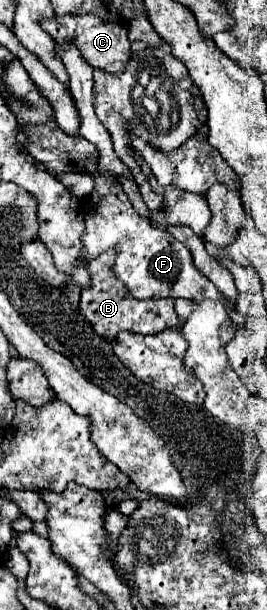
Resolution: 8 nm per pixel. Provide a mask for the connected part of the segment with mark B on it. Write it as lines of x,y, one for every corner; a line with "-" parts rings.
105,252
87,264
93,286
89,290
81,292
79,312
95,328
95,332
107,340
113,340
123,330
147,336
147,334
157,334
171,326
177,326
179,320
173,312
173,300
171,298
169,300
135,300
127,292
127,288
119,280
115,280
115,276
111,274
109,266
111,266
113,258
115,258
113,252

